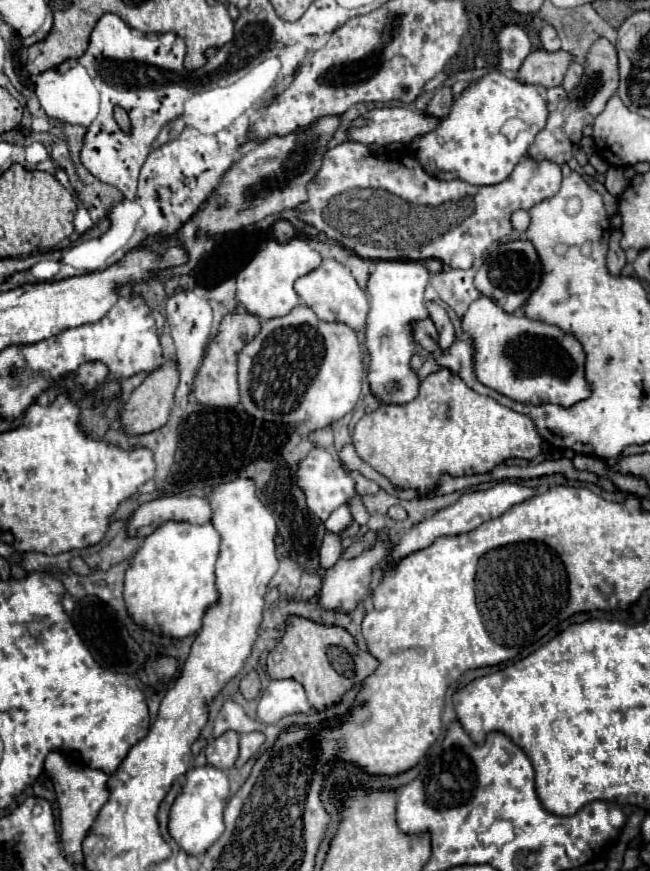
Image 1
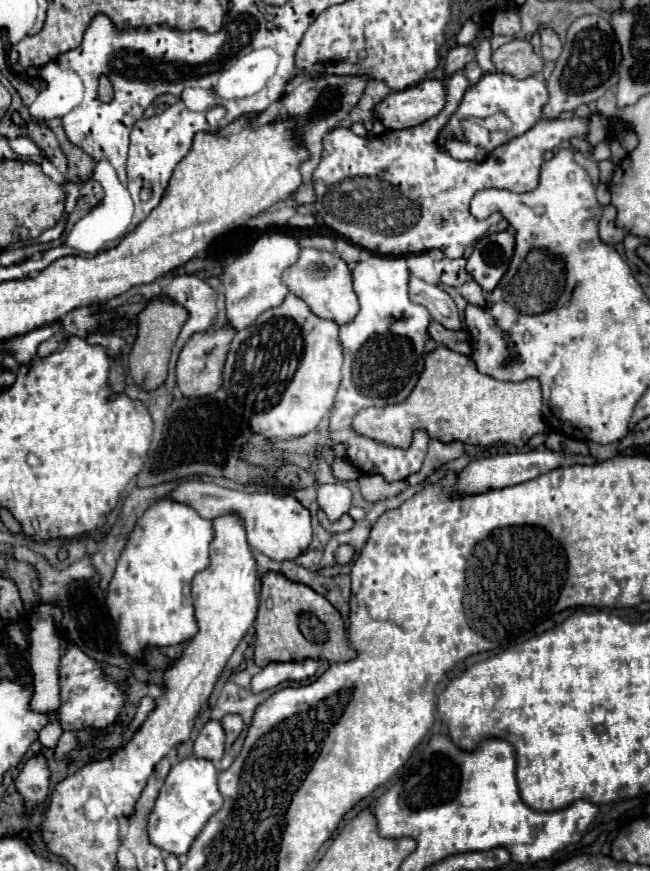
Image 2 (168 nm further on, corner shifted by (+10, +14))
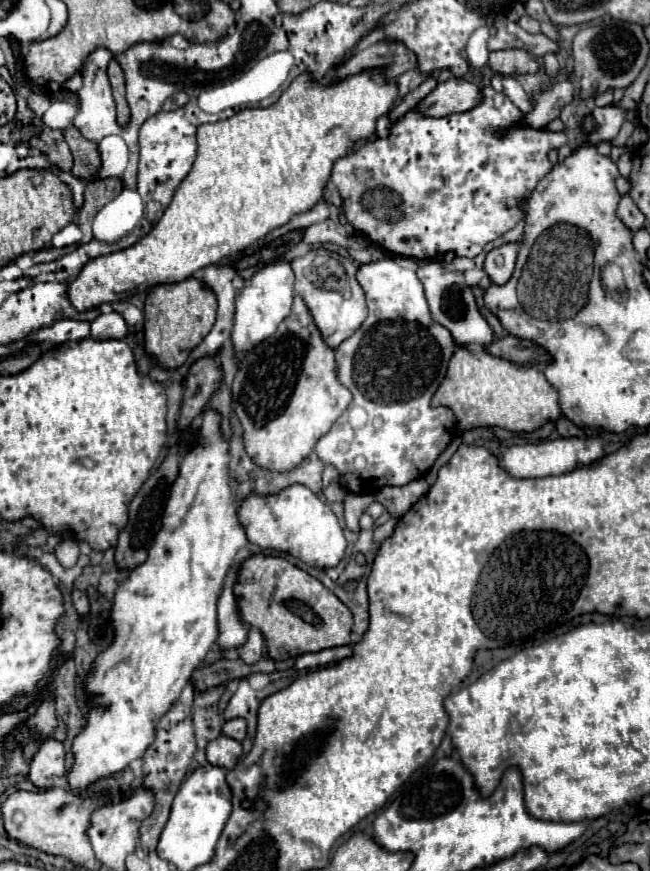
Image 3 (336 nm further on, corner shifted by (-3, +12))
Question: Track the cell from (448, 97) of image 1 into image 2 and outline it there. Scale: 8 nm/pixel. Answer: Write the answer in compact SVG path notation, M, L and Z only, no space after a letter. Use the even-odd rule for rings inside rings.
M460 45L460 47L450 49L450 53L446 55L446 63L444 63L444 75L452 77L454 71L460 71L460 69L464 69L464 65L468 61L474 61L474 55L476 55L474 49L468 45Z

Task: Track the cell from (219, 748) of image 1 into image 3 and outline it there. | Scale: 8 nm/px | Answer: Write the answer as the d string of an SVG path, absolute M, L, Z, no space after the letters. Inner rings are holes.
M219 735L217 739L209 741L207 745L207 765L217 765L223 769L233 769L243 753L243 747L239 741Z

